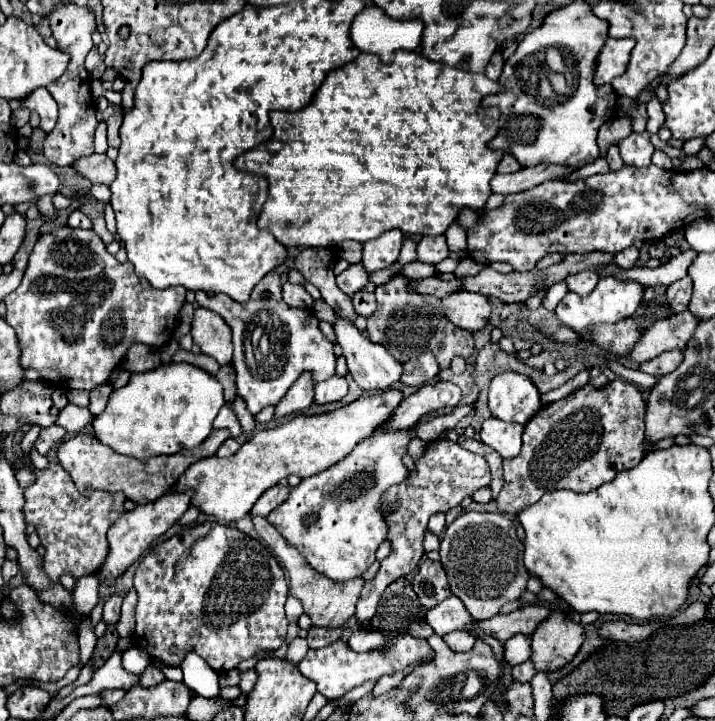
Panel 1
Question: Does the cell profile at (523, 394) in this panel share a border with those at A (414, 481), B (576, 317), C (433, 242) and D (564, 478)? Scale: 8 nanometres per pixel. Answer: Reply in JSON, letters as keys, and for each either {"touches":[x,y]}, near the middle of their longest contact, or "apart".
{"A":"apart","B":"apart","C":"apart","D":{"touches":[533,415]}}

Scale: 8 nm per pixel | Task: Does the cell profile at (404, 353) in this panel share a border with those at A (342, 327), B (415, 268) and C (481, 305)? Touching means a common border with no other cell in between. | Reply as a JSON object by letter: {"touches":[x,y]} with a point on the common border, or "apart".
{"A":{"touches":[384,347]},"B":{"touches":[407,277]},"C":{"touches":[452,321]}}

